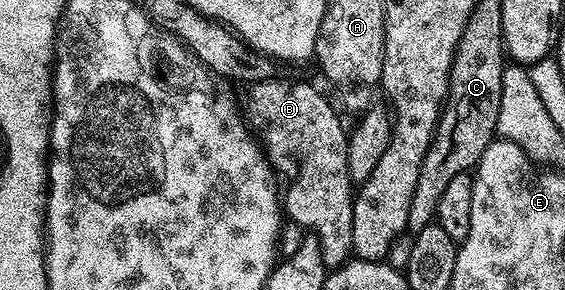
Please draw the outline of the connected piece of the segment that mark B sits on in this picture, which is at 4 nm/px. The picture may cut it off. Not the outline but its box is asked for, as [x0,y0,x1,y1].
[244,81,354,267]

